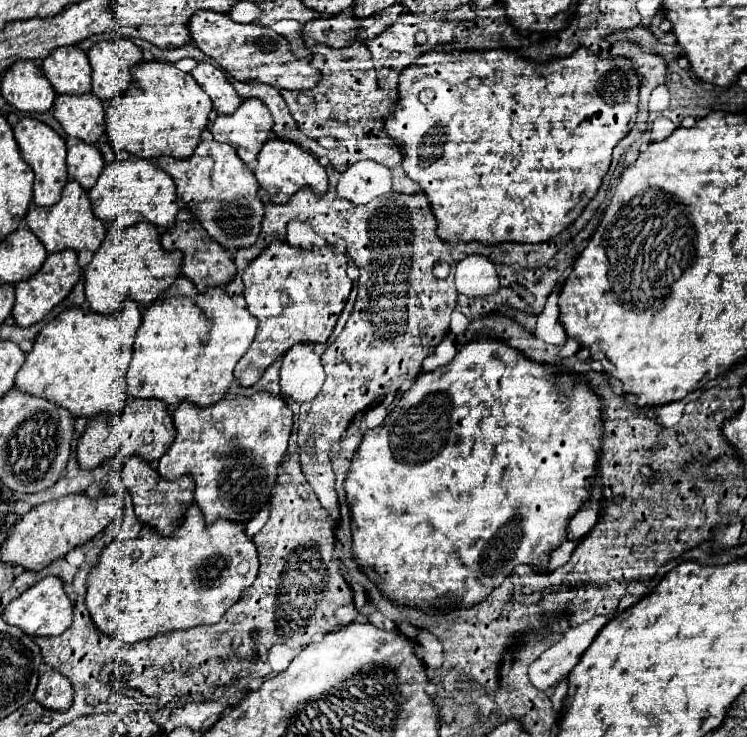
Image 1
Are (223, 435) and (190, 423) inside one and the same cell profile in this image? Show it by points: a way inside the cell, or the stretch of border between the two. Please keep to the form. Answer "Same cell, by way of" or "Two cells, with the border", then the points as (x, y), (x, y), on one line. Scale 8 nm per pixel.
Same cell, by way of (206, 428)

